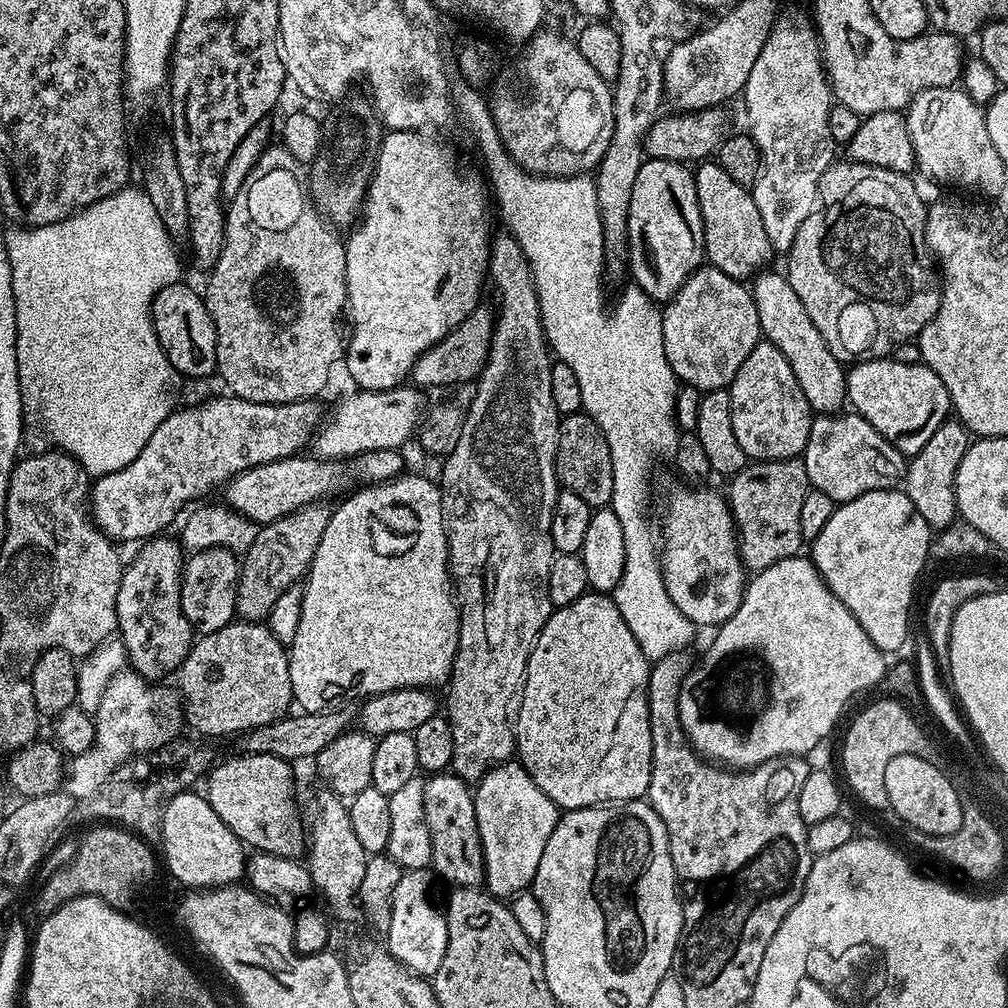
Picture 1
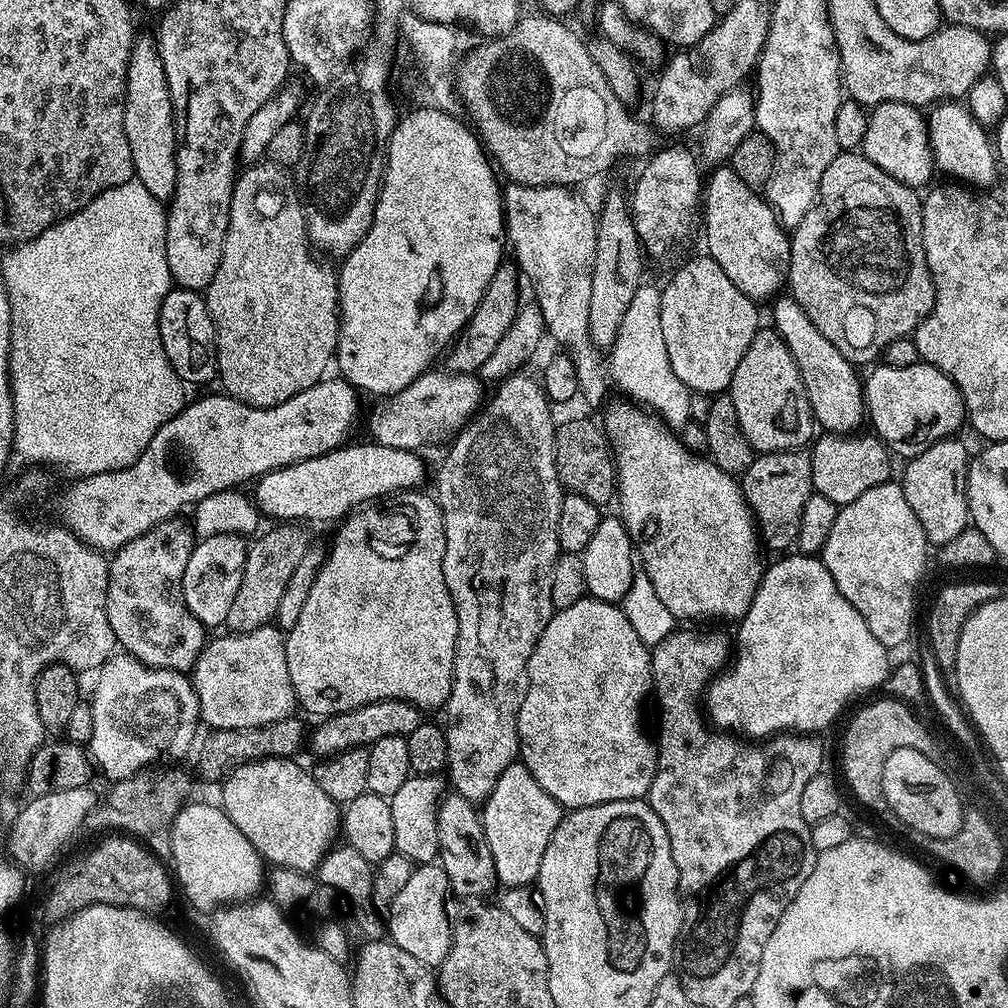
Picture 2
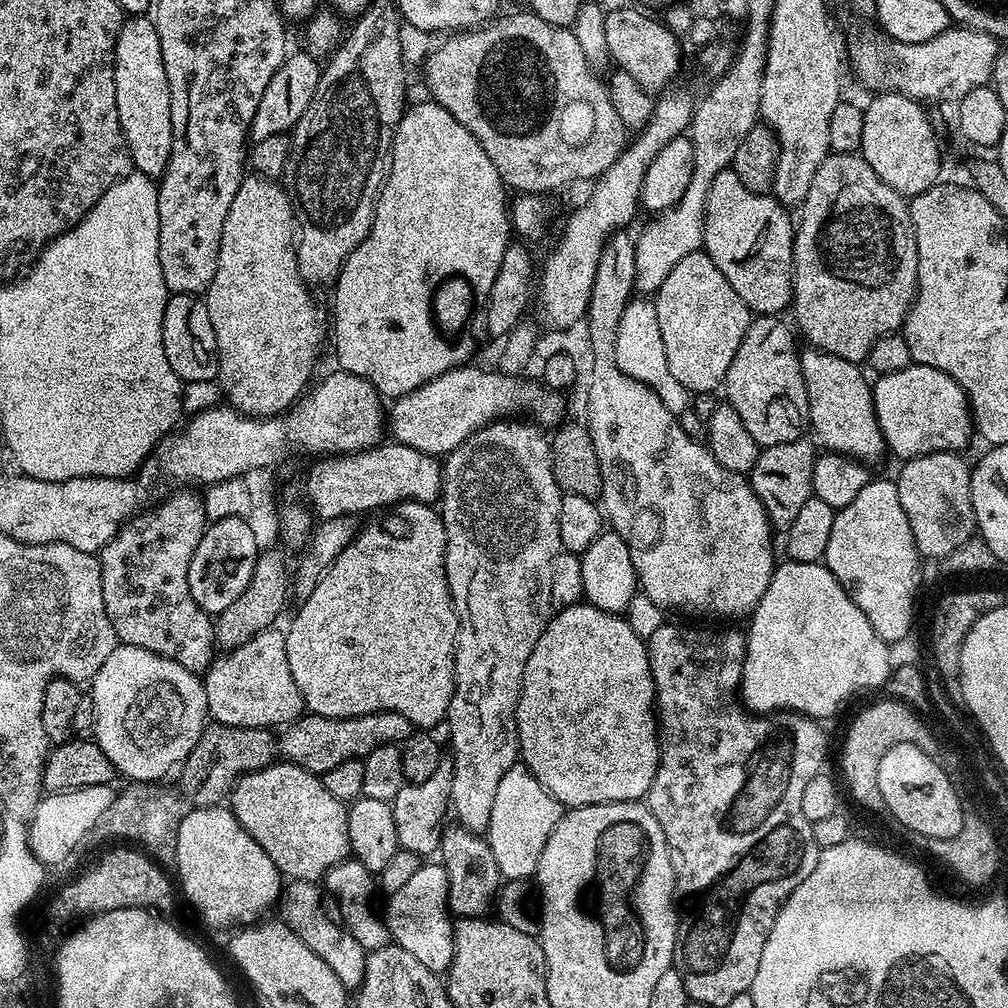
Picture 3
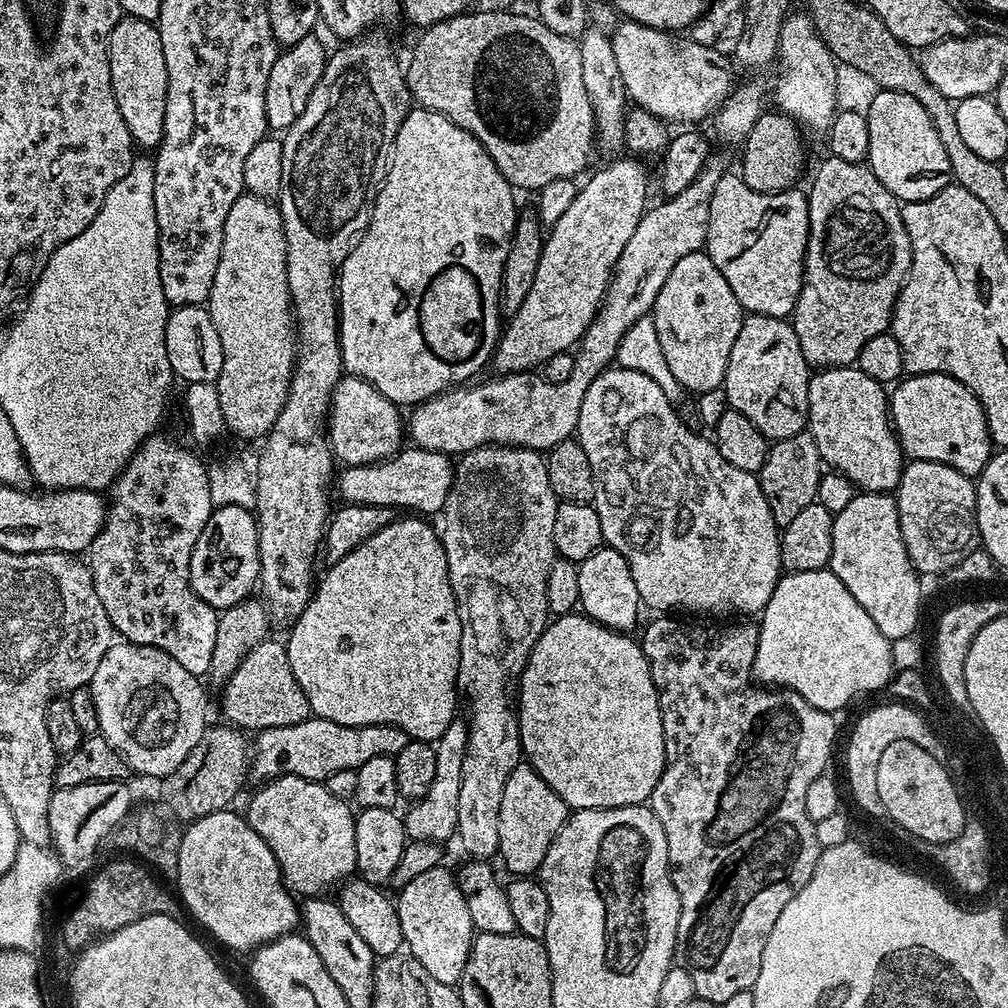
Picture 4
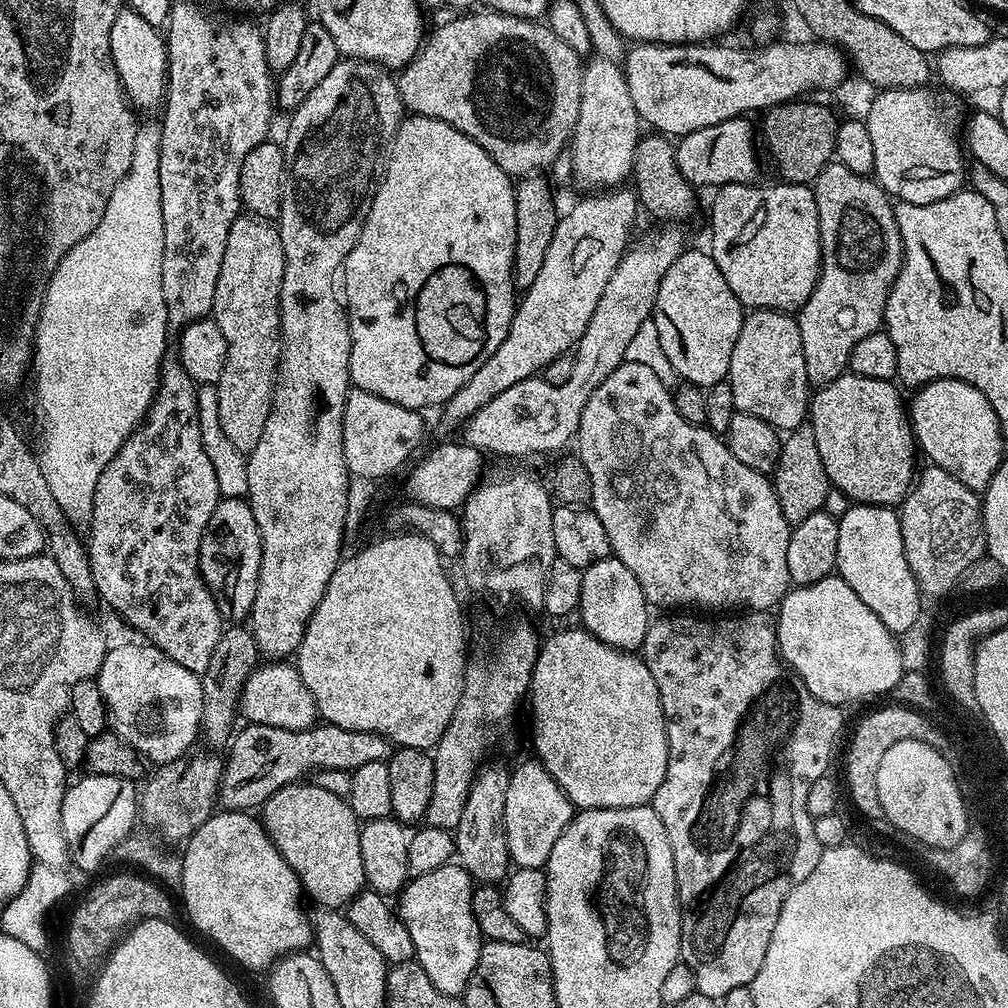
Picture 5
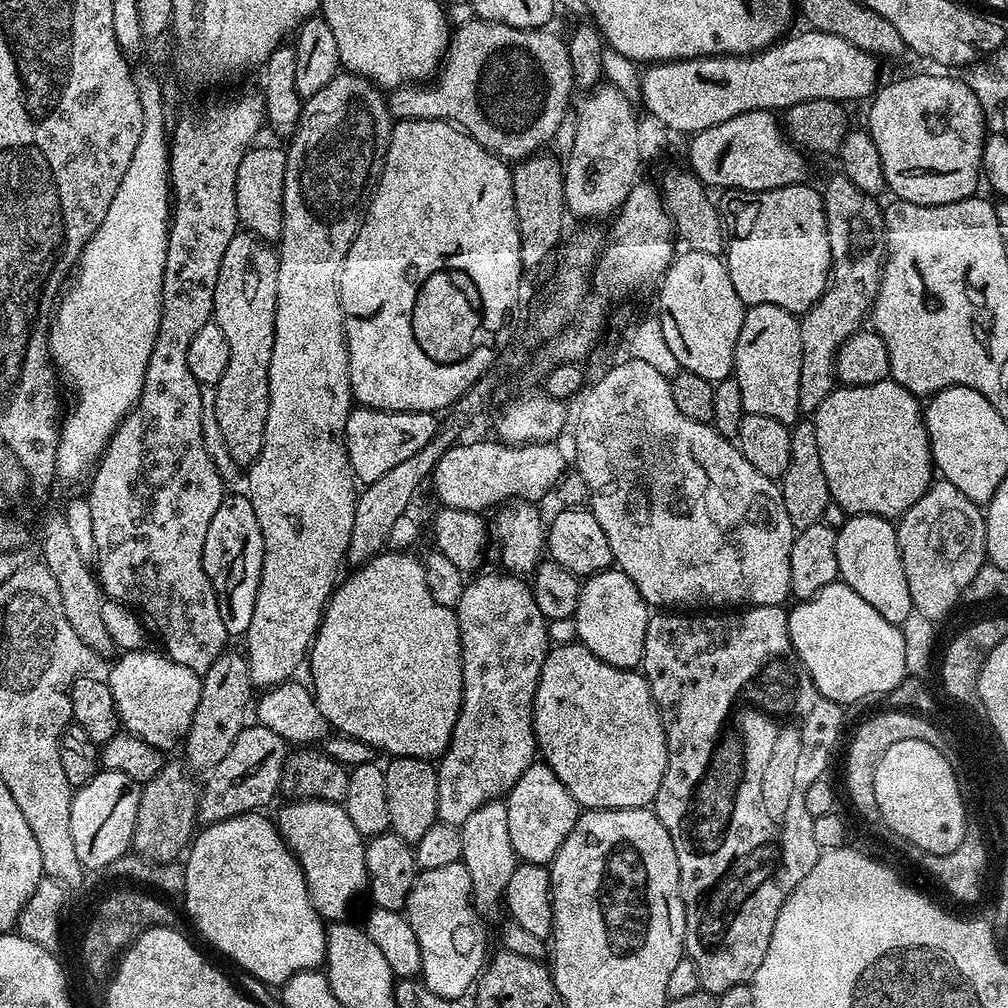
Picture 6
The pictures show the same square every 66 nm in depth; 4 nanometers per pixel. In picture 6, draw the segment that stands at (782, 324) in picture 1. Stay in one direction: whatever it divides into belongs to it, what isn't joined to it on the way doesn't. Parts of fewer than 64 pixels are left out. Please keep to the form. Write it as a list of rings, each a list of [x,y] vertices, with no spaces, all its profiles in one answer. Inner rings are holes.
[[[894,379],[874,382],[873,384],[849,384],[847,386],[837,386],[832,389],[826,398],[822,398],[820,405],[816,407],[814,415],[811,417],[814,430],[818,434],[818,458],[822,458],[822,470],[826,474],[826,486],[832,495],[831,503],[842,506],[845,514],[861,516],[862,514],[874,514],[875,516],[887,516],[889,518],[899,518],[903,516],[922,494],[934,482],[934,465],[932,462],[932,451],[928,441],[928,431],[924,425],[924,408],[921,401],[911,392],[906,390]]]

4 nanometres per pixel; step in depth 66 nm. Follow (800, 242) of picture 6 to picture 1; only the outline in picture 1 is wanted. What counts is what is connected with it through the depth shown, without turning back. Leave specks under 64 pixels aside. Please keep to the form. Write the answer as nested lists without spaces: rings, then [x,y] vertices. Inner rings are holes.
[[[700,162],[694,168],[694,208],[700,211],[707,263],[730,278],[744,282],[765,267],[774,249],[766,236],[762,215],[745,185],[734,182],[719,162]]]

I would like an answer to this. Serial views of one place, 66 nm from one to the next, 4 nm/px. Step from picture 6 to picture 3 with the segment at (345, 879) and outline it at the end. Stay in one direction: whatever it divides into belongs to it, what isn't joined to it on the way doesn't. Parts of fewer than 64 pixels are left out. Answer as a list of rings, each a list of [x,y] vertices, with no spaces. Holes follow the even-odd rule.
[[[287,762],[266,764],[237,780],[230,807],[246,834],[266,850],[281,877],[320,882],[335,864],[349,859],[348,808],[326,790],[317,773]]]

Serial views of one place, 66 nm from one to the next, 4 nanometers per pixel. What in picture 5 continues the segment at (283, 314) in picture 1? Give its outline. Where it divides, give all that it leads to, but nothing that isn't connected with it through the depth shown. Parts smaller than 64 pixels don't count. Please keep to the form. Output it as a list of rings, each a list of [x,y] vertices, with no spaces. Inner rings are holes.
[[[241,214],[230,226],[230,234],[226,238],[226,254],[222,254],[222,270],[218,270],[218,286],[214,290],[214,306],[210,313],[211,319],[216,321],[218,330],[222,330],[222,338],[226,338],[226,362],[222,366],[222,378],[216,385],[218,394],[218,418],[222,422],[222,431],[226,438],[238,446],[242,453],[249,453],[258,446],[258,438],[262,438],[262,430],[266,426],[266,418],[270,418],[272,409],[272,393],[276,391],[276,369],[280,366],[280,291],[282,290],[282,274],[284,273],[284,251],[279,227],[259,216]]]

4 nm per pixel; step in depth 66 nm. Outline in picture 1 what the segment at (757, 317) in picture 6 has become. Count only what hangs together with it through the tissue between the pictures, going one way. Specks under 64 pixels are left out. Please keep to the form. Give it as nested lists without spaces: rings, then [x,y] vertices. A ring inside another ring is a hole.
[[[760,339],[746,362],[738,366],[730,391],[734,434],[749,461],[791,460],[803,453],[814,413],[806,402],[802,386],[798,386],[798,378],[794,378],[794,370],[790,370],[790,362],[786,362],[786,354],[778,346]]]

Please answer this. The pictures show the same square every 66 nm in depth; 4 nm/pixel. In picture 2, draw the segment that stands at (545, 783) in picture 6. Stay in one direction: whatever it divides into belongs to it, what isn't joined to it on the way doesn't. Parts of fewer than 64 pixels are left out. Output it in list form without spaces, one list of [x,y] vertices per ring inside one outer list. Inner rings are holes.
[[[522,762],[506,766],[496,782],[492,793],[482,804],[482,823],[484,826],[484,837],[490,846],[490,854],[494,858],[494,870],[496,879],[504,888],[522,888],[531,885],[535,881],[538,870],[542,866],[542,854],[546,854],[546,846],[550,846],[550,838],[554,830],[559,826],[562,819],[562,805],[538,782],[534,782],[534,774]]]

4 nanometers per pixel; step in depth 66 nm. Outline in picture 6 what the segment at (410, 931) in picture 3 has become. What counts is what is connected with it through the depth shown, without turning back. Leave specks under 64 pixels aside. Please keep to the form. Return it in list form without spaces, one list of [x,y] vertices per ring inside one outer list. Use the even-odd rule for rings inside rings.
[[[461,862],[450,866],[438,866],[438,870],[420,872],[408,895],[406,915],[414,930],[414,935],[418,938],[418,950],[422,950],[422,966],[420,967],[422,983],[442,998],[461,999],[464,996],[463,992],[467,988],[469,991],[479,980],[484,970],[486,957],[489,955],[488,940],[484,937],[485,921],[476,911],[476,905],[472,903],[472,883],[466,866]]]

